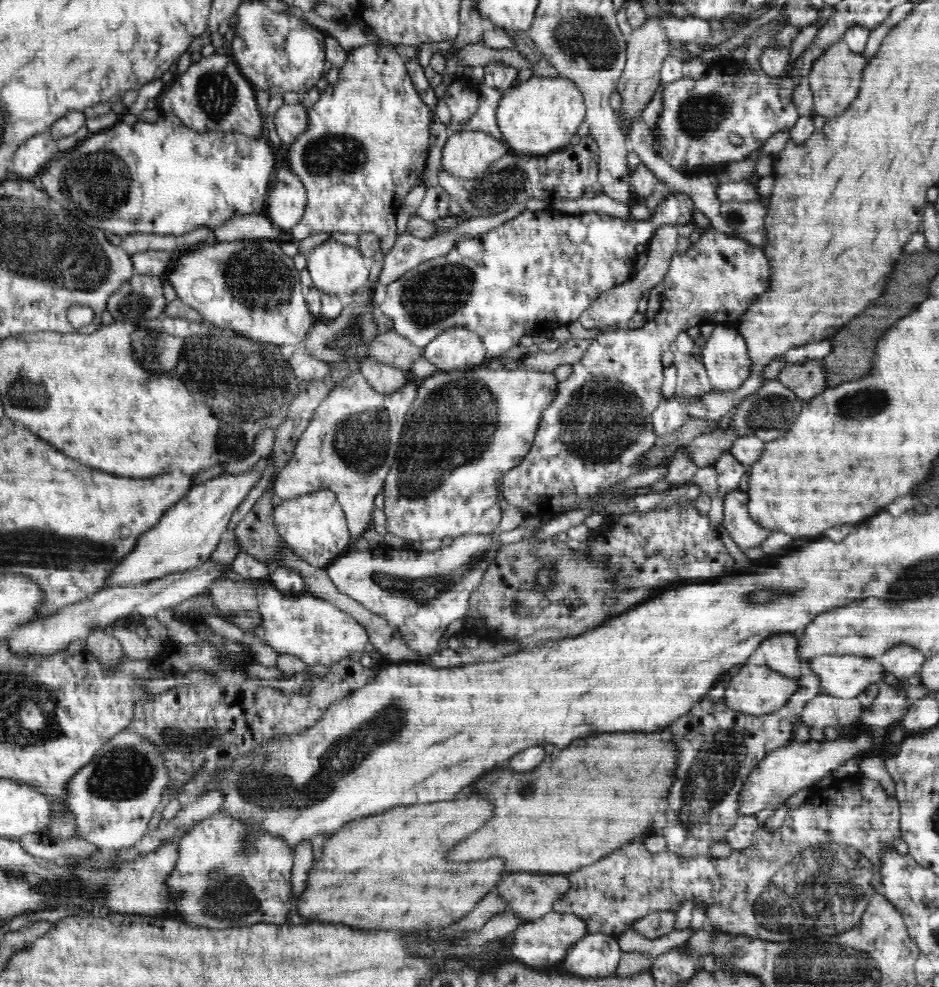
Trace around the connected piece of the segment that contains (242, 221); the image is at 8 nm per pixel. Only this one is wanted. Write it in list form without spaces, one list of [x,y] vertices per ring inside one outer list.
[[[240,215],[214,231],[217,241],[233,242],[256,239],[279,241],[283,229],[264,215]]]

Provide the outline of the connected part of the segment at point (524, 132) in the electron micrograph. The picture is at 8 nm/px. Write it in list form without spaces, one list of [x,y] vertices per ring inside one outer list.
[[[533,76],[523,82],[517,82],[514,87],[507,89],[496,108],[496,119],[500,133],[507,142],[511,154],[540,156],[552,151],[564,149],[570,145],[570,140],[577,134],[580,124],[587,119],[587,102],[584,93],[570,78]]]

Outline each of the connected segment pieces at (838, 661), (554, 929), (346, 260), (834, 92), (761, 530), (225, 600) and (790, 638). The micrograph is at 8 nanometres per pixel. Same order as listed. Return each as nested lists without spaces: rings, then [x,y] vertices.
[[[822,654],[808,660],[810,670],[821,680],[821,694],[838,697],[839,699],[857,698],[870,684],[878,684],[882,680],[884,667],[877,658],[833,654]]]
[[[550,911],[542,918],[536,919],[531,923],[525,922],[516,928],[514,946],[512,946],[511,952],[514,953],[518,963],[541,970],[549,970],[552,969],[553,965],[562,961],[571,946],[580,941],[586,934],[586,923],[582,922],[578,916]]]
[[[328,239],[323,244],[314,247],[307,254],[307,269],[315,287],[322,293],[326,292],[337,297],[341,294],[356,292],[366,284],[369,275],[368,262],[358,248],[344,246],[333,239]]]
[[[844,40],[830,43],[813,61],[808,74],[810,89],[813,94],[814,116],[820,115],[826,119],[838,119],[858,99],[859,86],[863,82],[863,70],[867,64],[862,52],[852,51]]]
[[[736,488],[728,492],[722,502],[722,507],[724,507],[722,524],[740,550],[760,548],[760,544],[768,538],[770,532],[768,528],[751,519],[747,507],[748,499],[746,491]]]
[[[229,577],[211,586],[210,594],[216,608],[226,612],[252,612],[259,608],[257,582]]]
[[[780,634],[764,640],[760,648],[760,654],[766,665],[772,670],[798,682],[802,672],[800,671],[800,656],[797,637],[790,634]]]

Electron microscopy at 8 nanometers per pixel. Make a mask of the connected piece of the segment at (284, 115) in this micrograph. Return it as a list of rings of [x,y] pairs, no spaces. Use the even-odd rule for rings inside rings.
[[[302,103],[284,104],[274,114],[274,126],[285,145],[292,145],[302,132],[308,130],[308,110]]]

